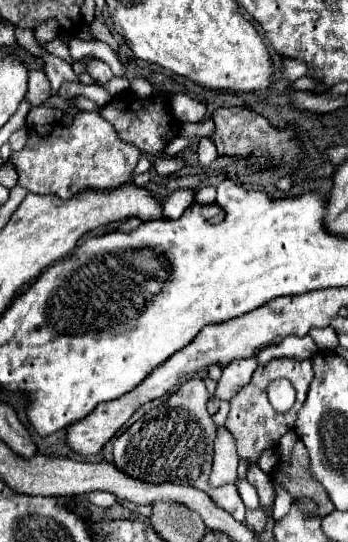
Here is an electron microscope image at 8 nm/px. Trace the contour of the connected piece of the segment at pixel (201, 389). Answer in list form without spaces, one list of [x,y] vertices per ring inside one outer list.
[[[203,378],[185,380],[177,392],[173,392],[163,404],[151,408],[135,424],[127,428],[113,444],[113,464],[131,478],[151,484],[185,484],[203,490],[219,508],[227,510],[235,520],[245,520],[245,504],[237,494],[235,484],[223,484],[219,488],[209,486],[209,472],[213,464],[213,440],[217,436],[217,424],[207,412],[211,394]]]

